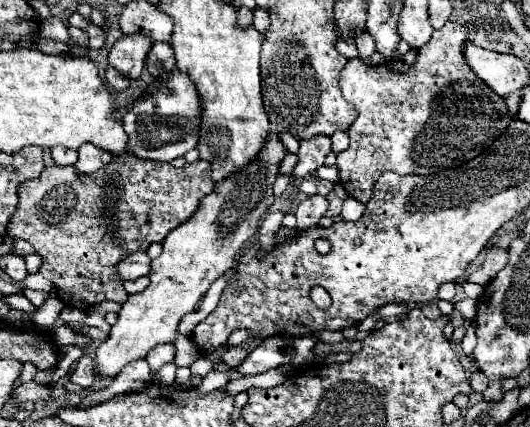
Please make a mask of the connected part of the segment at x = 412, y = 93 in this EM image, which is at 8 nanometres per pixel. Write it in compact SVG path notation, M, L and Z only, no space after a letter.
M446 22L444 28L434 30L428 44L418 50L418 58L414 64L406 64L402 60L390 60L378 66L364 64L360 60L348 60L340 74L340 88L344 98L358 110L358 118L348 130L350 146L348 150L338 154L338 170L340 170L340 186L362 204L368 204L372 186L376 178L392 170L396 174L434 174L444 168L456 168L464 162L476 158L480 150L486 150L492 144L492 138L498 138L506 128L512 116L504 104L504 98L498 96L492 88L484 86L476 74L468 68L462 56L464 42L468 34L464 26L458 22Z

